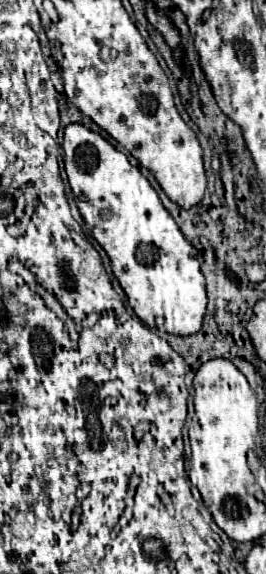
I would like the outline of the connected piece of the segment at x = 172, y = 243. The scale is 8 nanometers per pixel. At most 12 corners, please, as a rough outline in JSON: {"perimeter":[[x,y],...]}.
{"perimeter":[[81,124],[77,208],[129,306],[199,332],[197,250],[123,152]]}

